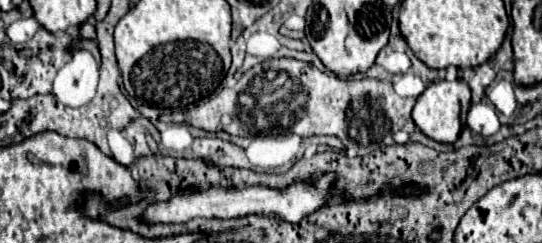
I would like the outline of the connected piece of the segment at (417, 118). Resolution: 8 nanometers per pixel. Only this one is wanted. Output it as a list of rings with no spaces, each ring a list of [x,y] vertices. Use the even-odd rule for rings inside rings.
[[[440,80],[440,82],[432,82],[416,100],[416,106],[412,110],[412,118],[414,124],[420,128],[422,134],[426,134],[428,138],[436,140],[436,142],[444,142],[444,144],[452,144],[458,140],[462,128],[464,128],[464,118],[466,112],[470,108],[470,88],[464,80]]]

